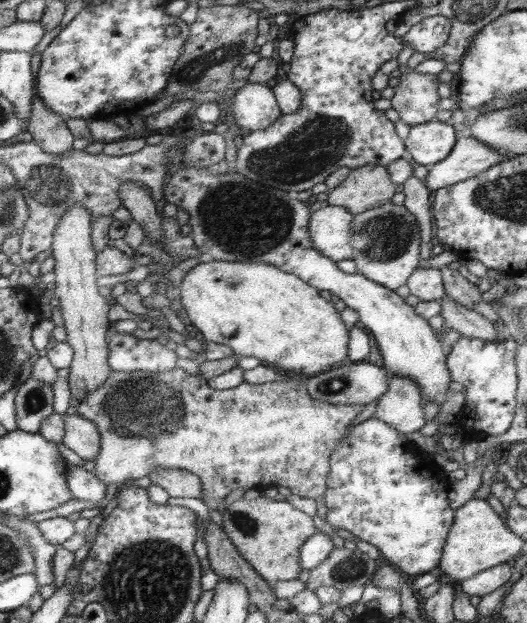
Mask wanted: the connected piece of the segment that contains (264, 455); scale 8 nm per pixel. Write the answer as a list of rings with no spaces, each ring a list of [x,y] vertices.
[[[182,368],[167,370],[163,373],[143,373],[143,372],[127,372],[114,371],[111,373],[107,381],[99,386],[99,389],[93,390],[91,393],[83,395],[81,402],[77,407],[77,414],[84,419],[90,420],[101,435],[101,450],[99,456],[95,458],[95,473],[94,476],[105,485],[111,483],[119,486],[125,481],[131,479],[141,479],[145,475],[151,474],[155,469],[163,469],[163,467],[171,469],[183,469],[185,471],[194,472],[203,482],[203,501],[207,507],[211,509],[219,509],[223,500],[231,491],[242,487],[249,490],[250,488],[266,488],[272,492],[281,485],[288,487],[292,493],[299,497],[307,497],[307,499],[324,499],[326,491],[329,489],[330,461],[333,457],[334,450],[337,449],[338,443],[346,432],[346,428],[351,425],[351,422],[360,414],[365,405],[353,405],[349,403],[329,403],[323,400],[315,399],[306,390],[306,384],[301,381],[273,381],[273,383],[262,383],[259,385],[241,383],[237,387],[231,389],[213,389],[209,386],[205,378],[201,378],[194,374],[188,373]]]

